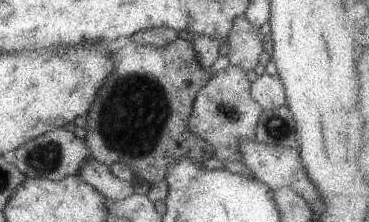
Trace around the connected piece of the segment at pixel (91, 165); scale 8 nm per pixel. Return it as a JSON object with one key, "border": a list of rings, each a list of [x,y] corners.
{"border":[[[93,158],[84,161],[76,173],[85,183],[96,189],[103,198],[109,198],[111,203],[118,203],[134,191],[131,181],[113,176],[109,171],[109,166]]]}

